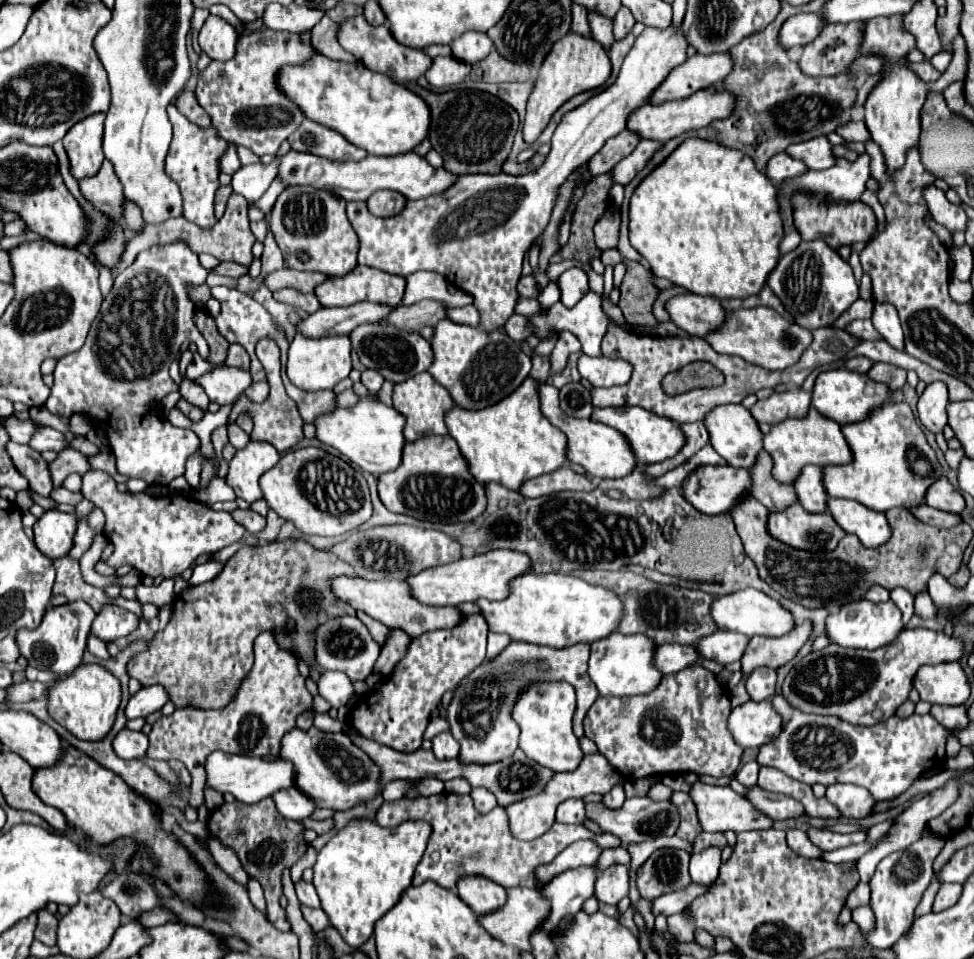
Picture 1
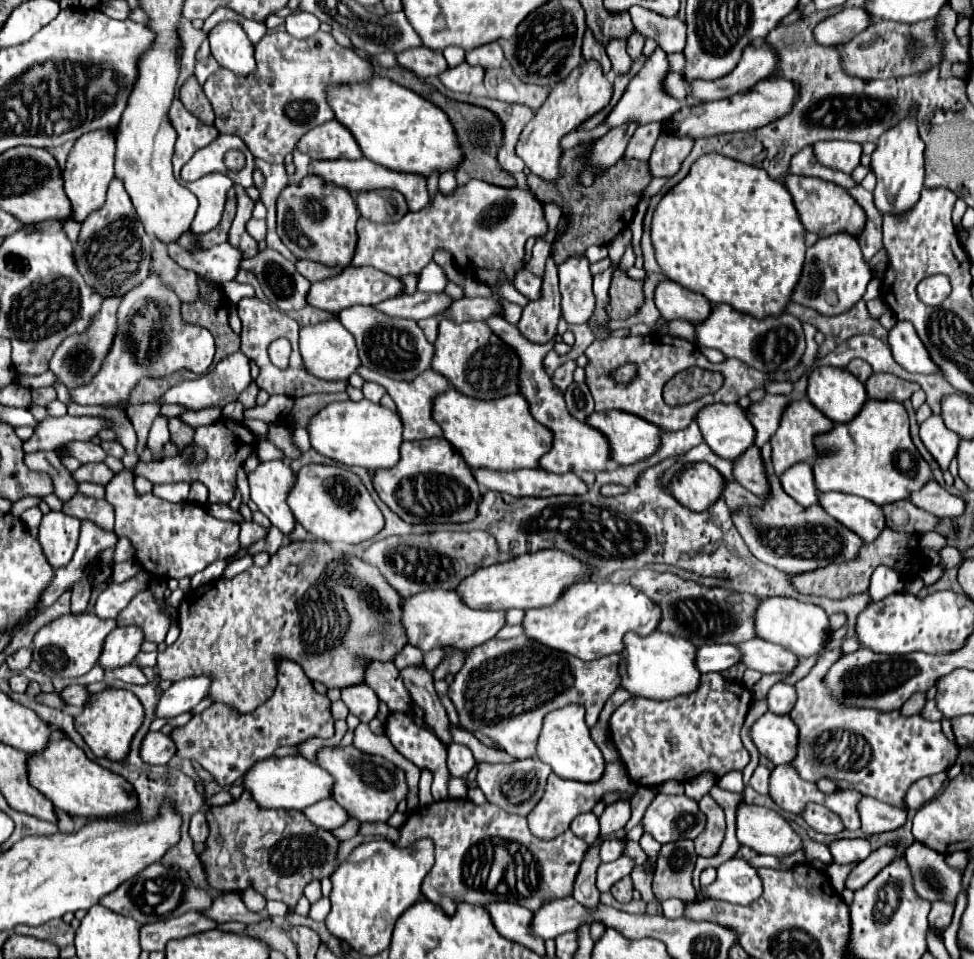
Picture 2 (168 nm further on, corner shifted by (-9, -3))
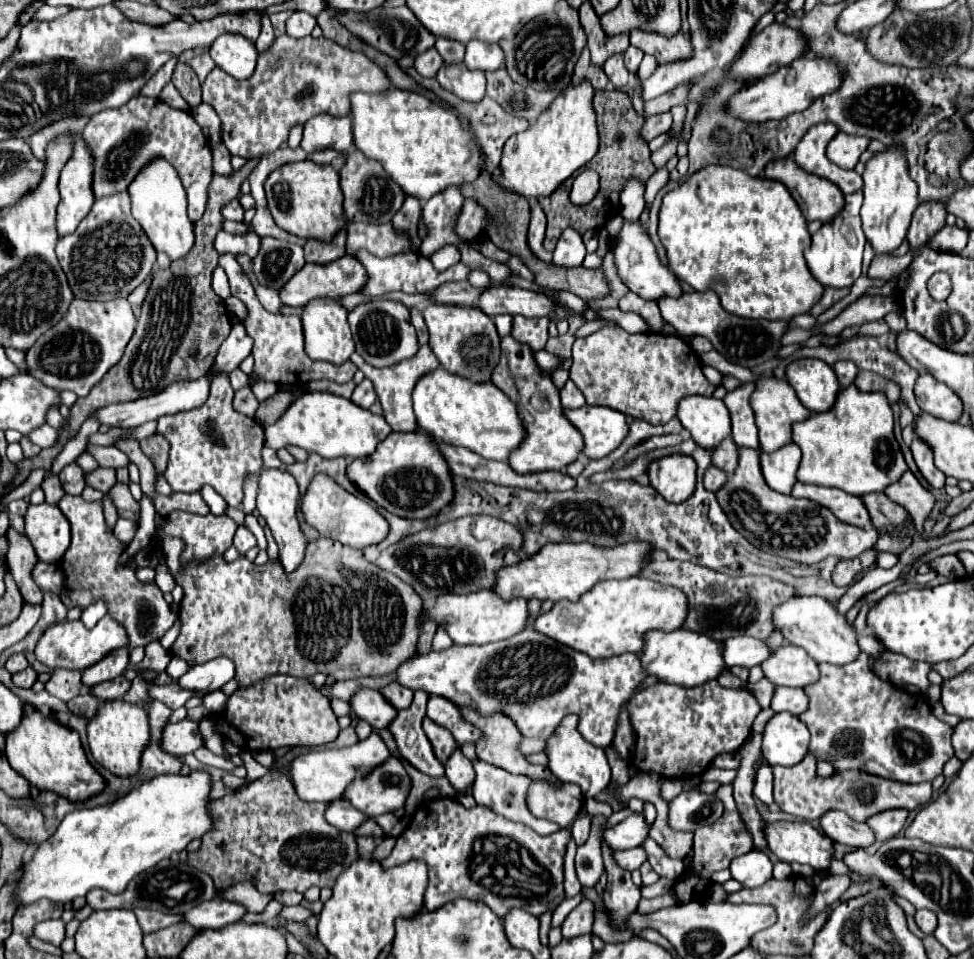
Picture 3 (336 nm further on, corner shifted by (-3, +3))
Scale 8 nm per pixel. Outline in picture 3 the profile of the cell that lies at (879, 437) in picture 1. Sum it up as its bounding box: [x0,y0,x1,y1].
[791,385,907,495]

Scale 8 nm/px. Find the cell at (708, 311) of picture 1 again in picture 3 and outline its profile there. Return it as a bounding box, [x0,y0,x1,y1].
[613,221,681,301]

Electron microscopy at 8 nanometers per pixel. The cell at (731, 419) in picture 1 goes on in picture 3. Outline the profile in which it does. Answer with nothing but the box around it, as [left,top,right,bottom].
[677,395,731,449]

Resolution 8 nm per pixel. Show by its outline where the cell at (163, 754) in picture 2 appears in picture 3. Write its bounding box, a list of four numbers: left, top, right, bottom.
[163,719,203,757]

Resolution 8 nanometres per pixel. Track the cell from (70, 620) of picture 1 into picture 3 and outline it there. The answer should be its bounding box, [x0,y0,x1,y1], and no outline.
[35,615,129,671]

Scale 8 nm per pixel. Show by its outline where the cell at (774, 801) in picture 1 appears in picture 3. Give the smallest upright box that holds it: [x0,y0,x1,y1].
[821,811,875,849]

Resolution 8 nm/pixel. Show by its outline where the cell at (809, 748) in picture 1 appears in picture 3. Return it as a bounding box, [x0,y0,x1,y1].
[799,653,953,783]

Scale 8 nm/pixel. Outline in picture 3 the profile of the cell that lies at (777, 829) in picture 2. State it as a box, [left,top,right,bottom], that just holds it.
[765,823,835,871]

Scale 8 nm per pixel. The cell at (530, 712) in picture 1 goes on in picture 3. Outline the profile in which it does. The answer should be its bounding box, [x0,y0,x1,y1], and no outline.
[547,715,611,797]

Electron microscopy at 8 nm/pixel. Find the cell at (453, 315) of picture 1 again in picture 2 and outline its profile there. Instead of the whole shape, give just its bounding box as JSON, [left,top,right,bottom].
[487,317,611,475]

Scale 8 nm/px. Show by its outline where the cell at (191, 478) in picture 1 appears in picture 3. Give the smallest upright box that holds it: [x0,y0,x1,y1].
[201,487,227,515]

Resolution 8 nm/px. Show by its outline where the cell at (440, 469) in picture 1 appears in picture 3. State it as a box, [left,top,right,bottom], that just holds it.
[347,431,453,519]

